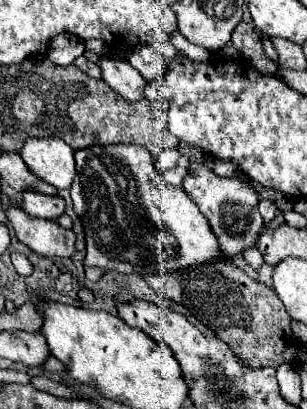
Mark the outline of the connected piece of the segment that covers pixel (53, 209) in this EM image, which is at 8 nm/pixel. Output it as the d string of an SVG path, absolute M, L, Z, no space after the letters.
M25 192L23 200L17 202L21 208L25 208L31 216L53 220L65 212L65 200L61 196L47 196L37 192Z

